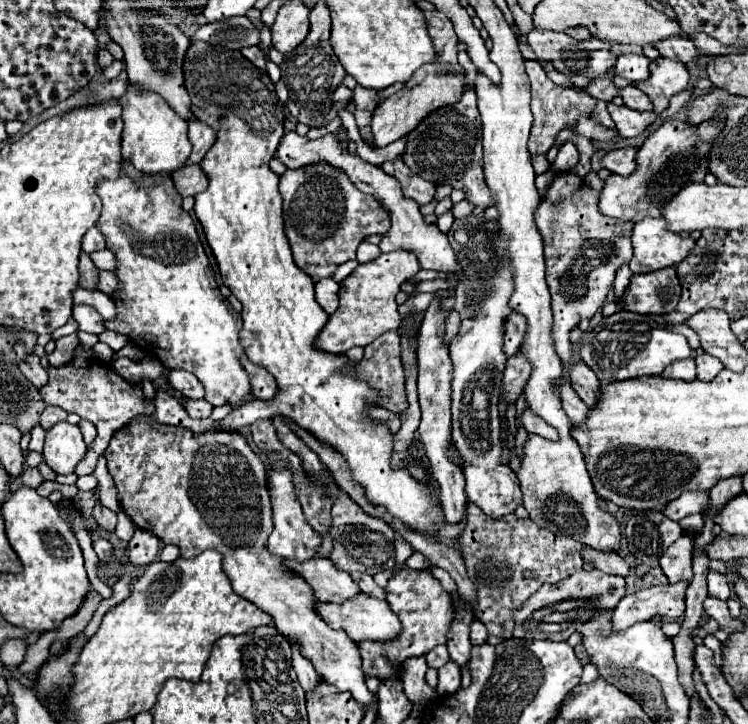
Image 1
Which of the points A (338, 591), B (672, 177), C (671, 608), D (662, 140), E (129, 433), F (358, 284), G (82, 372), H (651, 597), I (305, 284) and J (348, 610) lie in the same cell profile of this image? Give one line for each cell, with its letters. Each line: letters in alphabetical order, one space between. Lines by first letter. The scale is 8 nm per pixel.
A
B D
C H
E
F
G
I
J

